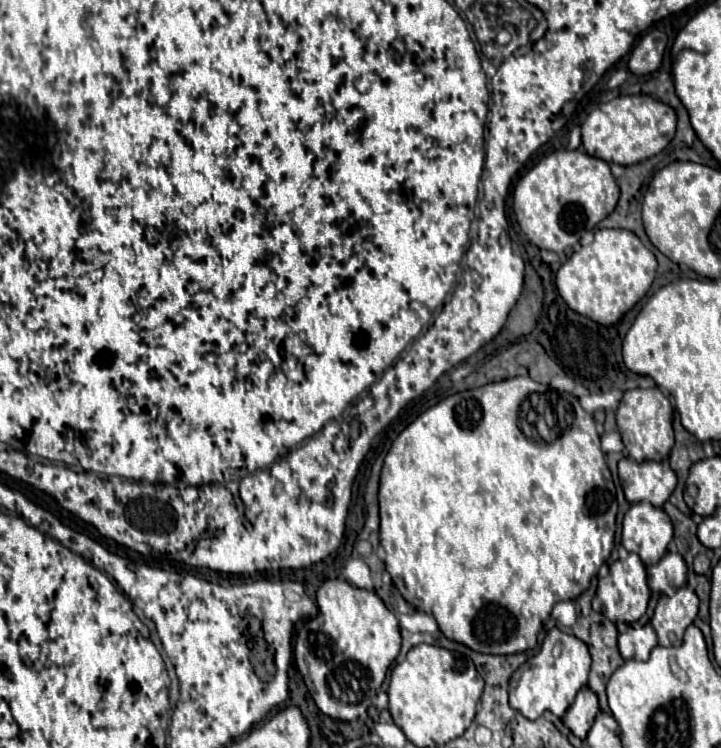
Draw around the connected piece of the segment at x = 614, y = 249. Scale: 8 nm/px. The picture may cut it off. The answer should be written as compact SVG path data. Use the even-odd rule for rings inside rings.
M622 228L596 229L593 241L581 240L582 249L574 252L556 274L556 288L564 302L578 314L610 326L616 324L652 286L656 276L656 258L642 240Z

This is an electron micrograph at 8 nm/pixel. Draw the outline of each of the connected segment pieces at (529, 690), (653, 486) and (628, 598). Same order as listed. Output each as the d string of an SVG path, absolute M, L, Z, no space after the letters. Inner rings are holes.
M552 628L544 642L542 648L536 656L532 656L528 662L524 662L510 678L510 706L520 710L528 720L536 720L540 718L544 712L552 712L556 716L562 716L566 712L566 708L574 702L576 692L586 686L588 682L588 672L590 672L590 652L588 646L572 636L572 634L564 634L558 628ZM560 640L564 644L562 654L558 658L552 656L552 646L554 642Z
M622 458L618 462L620 482L628 502L650 502L662 506L676 488L676 474L664 468L660 462L634 462L632 458Z
M628 554L626 560L616 560L609 566L607 577L598 581L596 594L592 600L592 609L604 614L612 622L636 622L644 616L650 600L650 588L646 582L646 566L638 558L638 554Z

